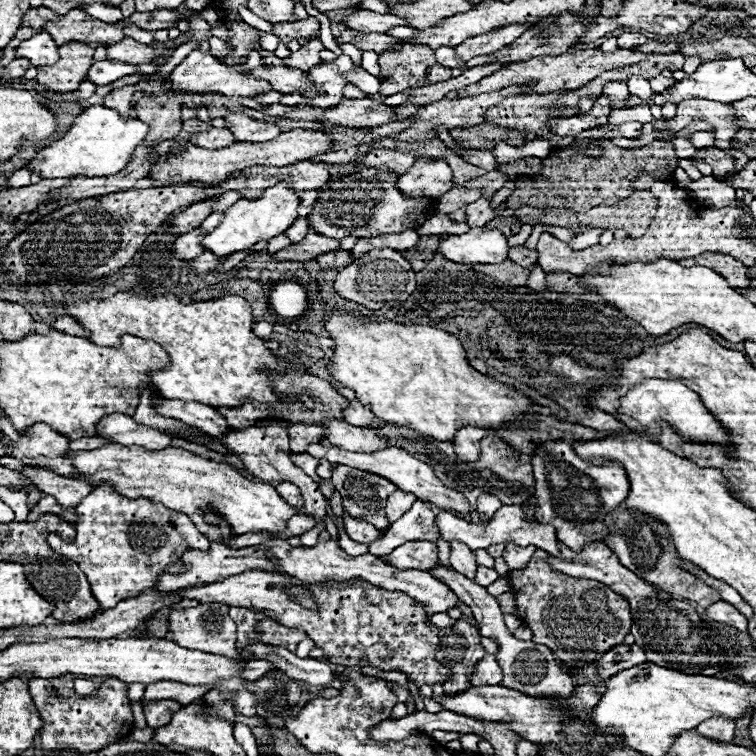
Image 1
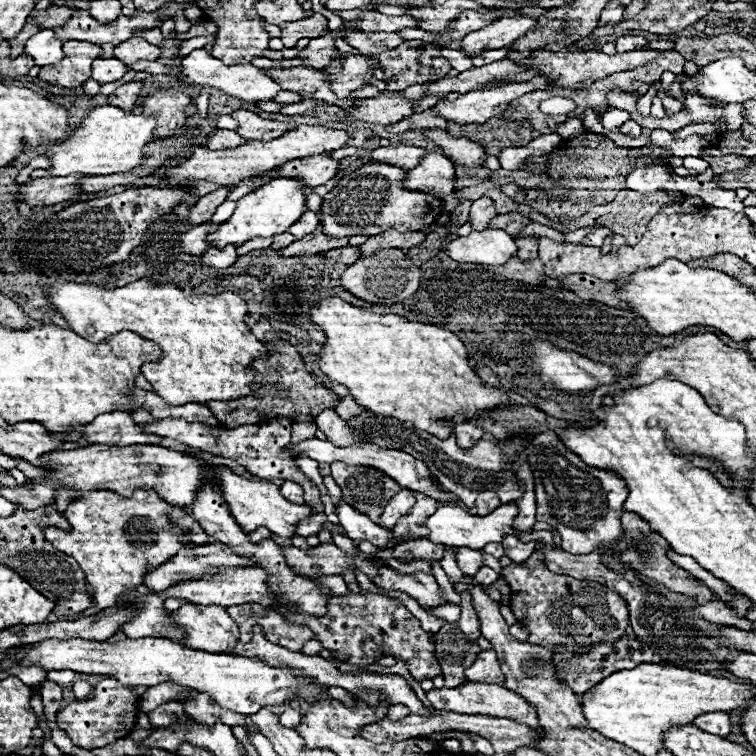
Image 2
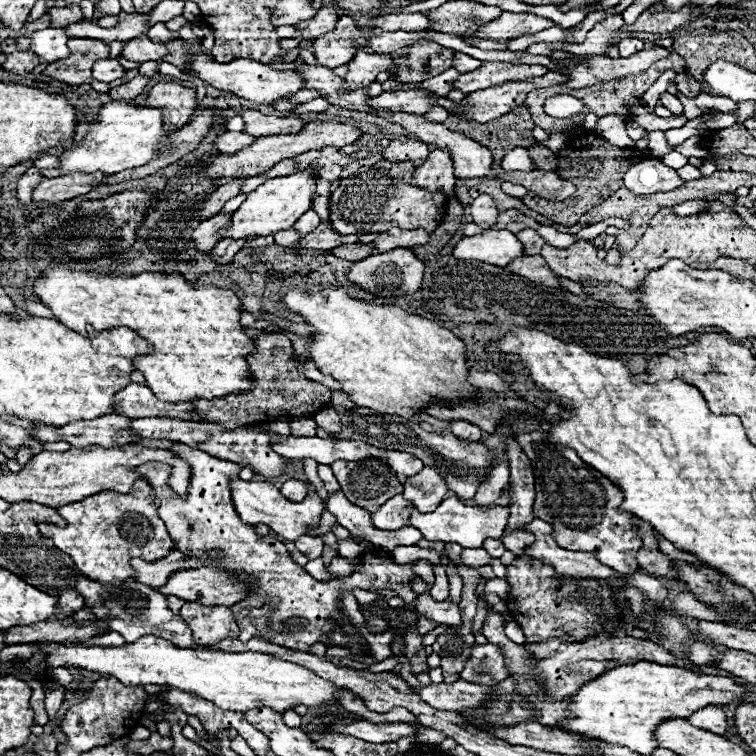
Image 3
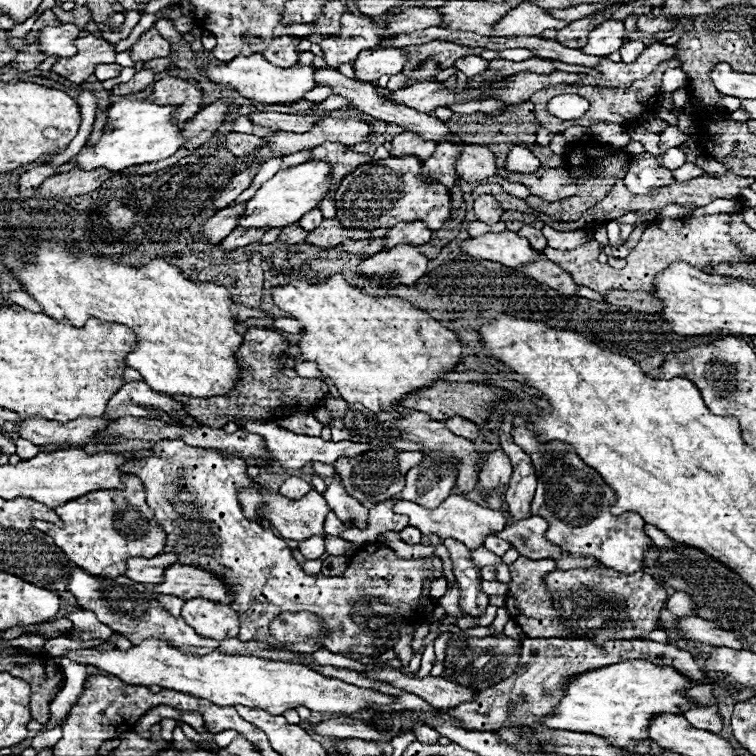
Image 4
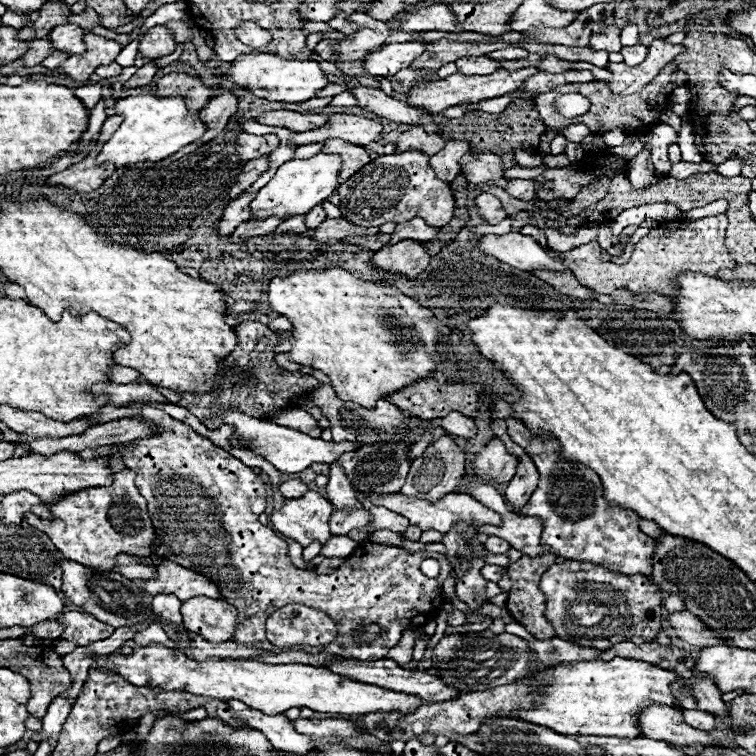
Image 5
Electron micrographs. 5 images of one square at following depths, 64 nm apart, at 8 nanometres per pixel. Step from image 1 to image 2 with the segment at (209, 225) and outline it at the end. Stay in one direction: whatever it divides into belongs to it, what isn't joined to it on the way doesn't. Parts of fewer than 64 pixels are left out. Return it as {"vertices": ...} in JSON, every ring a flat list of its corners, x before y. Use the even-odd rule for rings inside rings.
{"vertices":[[226,200,217,208,216,212,209,220,209,223,220,224,228,220,236,208,236,204,237,202]]}

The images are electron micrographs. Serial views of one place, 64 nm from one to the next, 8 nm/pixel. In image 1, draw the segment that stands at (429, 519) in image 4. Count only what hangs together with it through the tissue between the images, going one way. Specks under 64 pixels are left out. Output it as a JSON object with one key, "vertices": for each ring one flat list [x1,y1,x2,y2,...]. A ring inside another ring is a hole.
{"vertices":[[502,506,494,518,488,524,472,524,470,520,454,514,454,512,446,512,440,510,440,514,436,516,436,524,440,528,440,534,446,542,452,540,460,540,464,542,470,550,480,550,480,548,488,548,492,544,520,544,520,546,536,546,556,558,560,558,560,550,558,550,558,538,556,538,556,528,552,528,552,524,540,524,538,520,528,520,526,512,522,510,522,506]]}

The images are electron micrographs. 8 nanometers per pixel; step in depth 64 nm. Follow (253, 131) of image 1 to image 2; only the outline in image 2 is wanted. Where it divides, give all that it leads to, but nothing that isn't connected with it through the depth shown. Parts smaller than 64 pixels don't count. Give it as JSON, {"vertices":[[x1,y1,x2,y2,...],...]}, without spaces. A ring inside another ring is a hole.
{"vertices":[[238,110,230,114,238,120,238,134,244,140,274,140,276,136,282,136,286,130,290,130,288,122,276,122,276,120,264,120,248,110]]}

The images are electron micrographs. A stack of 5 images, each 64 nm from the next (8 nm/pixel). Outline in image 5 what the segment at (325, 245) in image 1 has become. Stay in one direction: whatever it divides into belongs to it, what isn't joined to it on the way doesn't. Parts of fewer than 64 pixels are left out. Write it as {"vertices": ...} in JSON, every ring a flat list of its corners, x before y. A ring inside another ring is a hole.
{"vertices":[[326,218,318,228,316,232,312,234,312,238,320,244,336,244,348,236,372,236,376,234,378,228,364,228,364,226,356,226,356,224,350,224,348,220,344,218]]}

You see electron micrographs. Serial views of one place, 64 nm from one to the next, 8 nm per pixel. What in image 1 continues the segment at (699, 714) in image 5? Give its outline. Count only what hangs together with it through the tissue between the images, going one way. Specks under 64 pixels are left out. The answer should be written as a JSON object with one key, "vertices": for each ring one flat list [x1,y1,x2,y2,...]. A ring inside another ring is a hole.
{"vertices":[[708,718,704,720,696,732,708,736,710,740,724,740,724,744,732,744,734,740,734,722,726,718]]}

